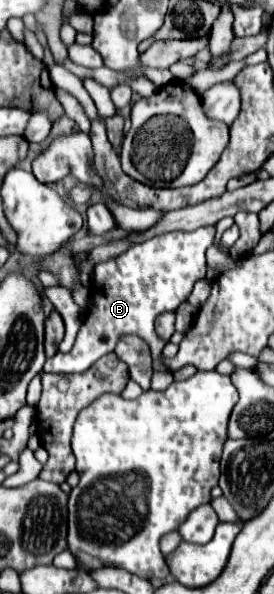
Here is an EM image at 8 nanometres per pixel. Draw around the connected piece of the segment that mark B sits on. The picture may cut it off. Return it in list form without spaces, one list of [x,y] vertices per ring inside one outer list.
[[[200,227],[200,229],[190,231],[190,233],[172,231],[172,233],[164,233],[160,237],[154,237],[150,241],[144,241],[140,245],[134,245],[128,251],[124,251],[122,255],[118,255],[118,257],[114,257],[106,263],[98,263],[96,269],[94,269],[94,293],[102,295],[102,297],[94,297],[94,307],[84,317],[84,323],[82,323],[82,327],[76,335],[74,347],[66,355],[60,355],[60,351],[58,351],[54,357],[46,359],[44,371],[46,373],[66,373],[66,375],[82,373],[96,359],[114,351],[114,345],[116,345],[120,333],[132,333],[132,335],[142,337],[148,343],[148,347],[152,351],[152,357],[158,359],[166,341],[156,335],[154,321],[160,313],[174,311],[180,303],[184,303],[188,299],[194,283],[206,277],[206,257],[204,255],[206,255],[206,249],[214,243],[214,235],[216,235],[214,227]]]

